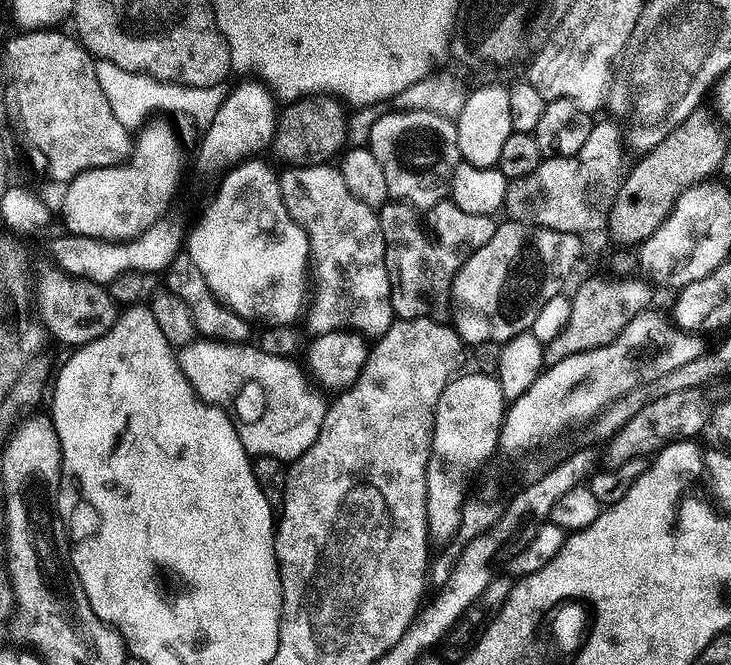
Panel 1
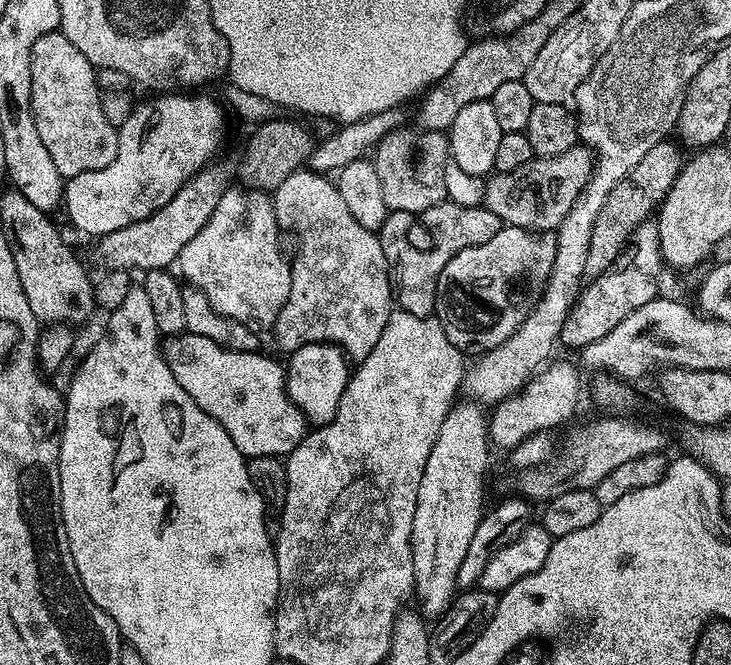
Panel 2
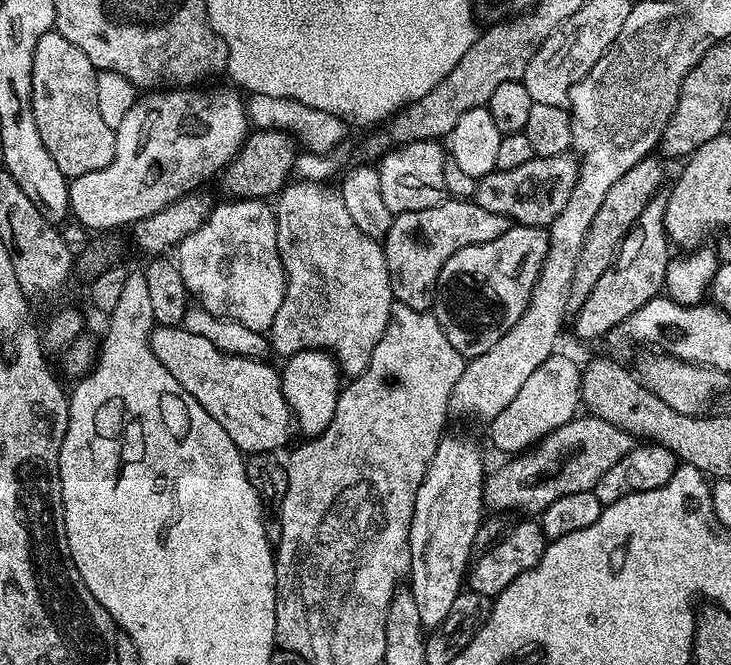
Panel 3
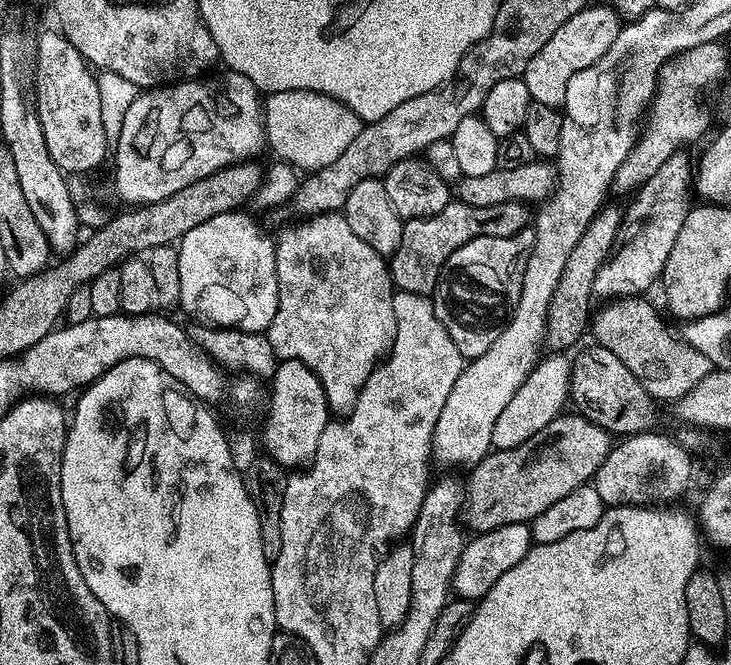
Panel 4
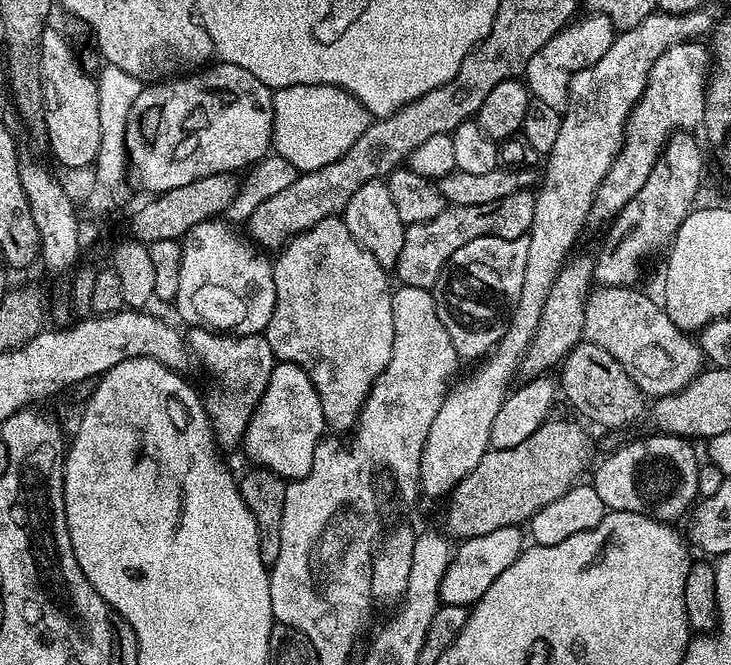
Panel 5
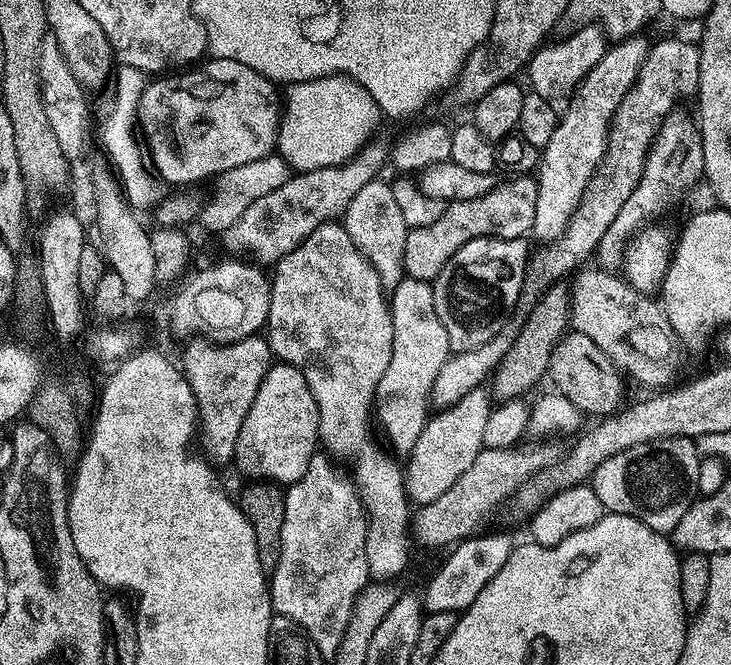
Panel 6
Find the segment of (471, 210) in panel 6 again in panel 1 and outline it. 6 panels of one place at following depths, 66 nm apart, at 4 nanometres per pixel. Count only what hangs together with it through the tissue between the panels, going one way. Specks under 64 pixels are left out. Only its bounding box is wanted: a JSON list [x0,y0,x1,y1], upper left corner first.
[378,202,497,320]

